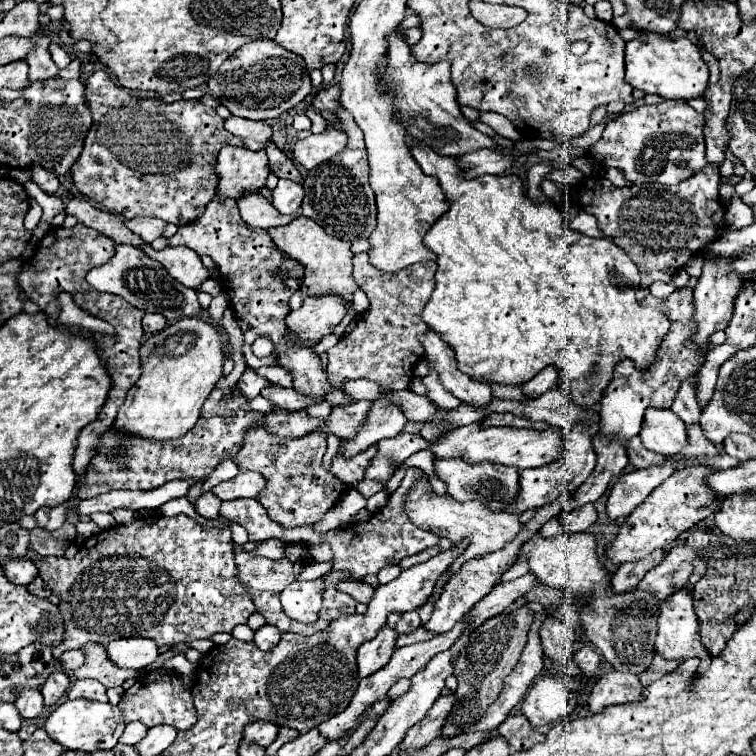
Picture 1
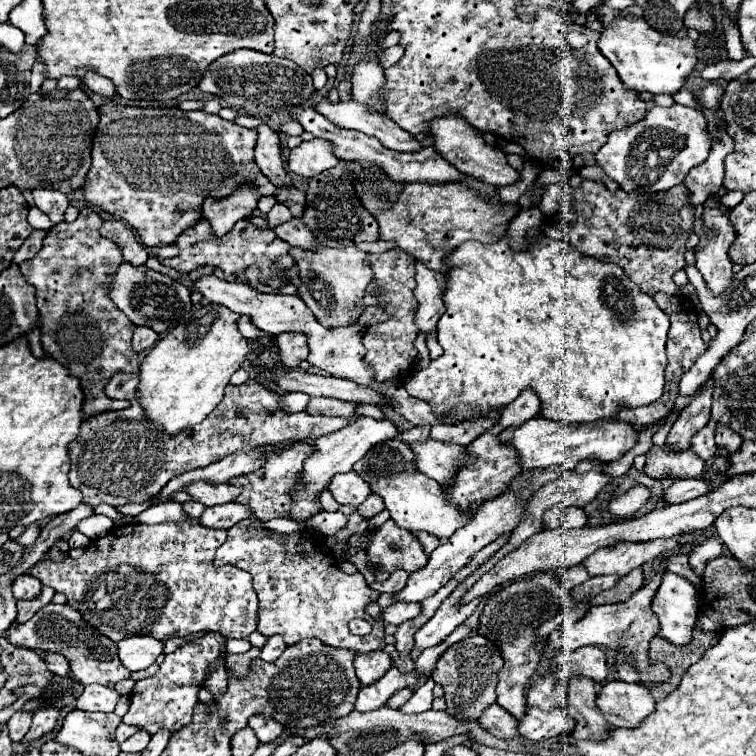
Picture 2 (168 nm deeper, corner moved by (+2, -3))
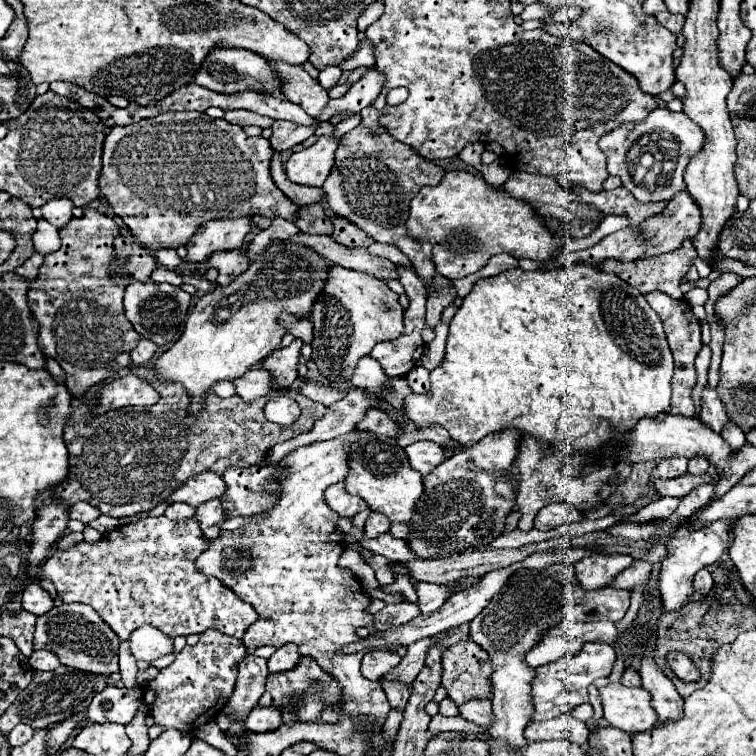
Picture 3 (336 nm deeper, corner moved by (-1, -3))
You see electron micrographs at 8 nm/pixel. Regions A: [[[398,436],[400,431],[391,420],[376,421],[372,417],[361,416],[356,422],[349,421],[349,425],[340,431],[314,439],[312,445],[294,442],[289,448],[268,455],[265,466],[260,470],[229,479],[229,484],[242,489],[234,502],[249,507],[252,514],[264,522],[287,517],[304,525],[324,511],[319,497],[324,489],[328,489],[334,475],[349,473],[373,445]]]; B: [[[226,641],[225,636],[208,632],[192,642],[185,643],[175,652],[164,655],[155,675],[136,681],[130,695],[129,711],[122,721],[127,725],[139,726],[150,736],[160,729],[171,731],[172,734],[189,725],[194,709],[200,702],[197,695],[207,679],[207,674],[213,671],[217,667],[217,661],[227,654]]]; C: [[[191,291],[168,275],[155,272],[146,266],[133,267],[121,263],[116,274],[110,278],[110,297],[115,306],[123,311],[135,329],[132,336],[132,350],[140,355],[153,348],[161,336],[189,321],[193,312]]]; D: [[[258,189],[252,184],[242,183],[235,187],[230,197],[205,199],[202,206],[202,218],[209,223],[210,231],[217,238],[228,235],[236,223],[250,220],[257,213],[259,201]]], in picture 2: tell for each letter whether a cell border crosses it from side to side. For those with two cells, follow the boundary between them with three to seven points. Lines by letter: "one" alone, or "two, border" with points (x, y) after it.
A: two, border (312, 445), (312, 451), (302, 463), (298, 482), (288, 492), (291, 497), (288, 517)
B: one
C: two, border (135, 326), (149, 326), (160, 336)
D: one

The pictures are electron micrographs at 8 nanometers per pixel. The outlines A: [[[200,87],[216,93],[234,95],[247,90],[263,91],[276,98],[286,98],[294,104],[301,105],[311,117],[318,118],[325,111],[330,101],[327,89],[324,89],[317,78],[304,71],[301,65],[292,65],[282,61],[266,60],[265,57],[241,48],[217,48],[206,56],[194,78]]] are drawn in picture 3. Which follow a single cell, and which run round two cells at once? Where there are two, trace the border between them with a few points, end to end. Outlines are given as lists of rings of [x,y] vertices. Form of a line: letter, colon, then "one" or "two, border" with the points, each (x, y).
A: two, border (271, 62), (272, 67), (283, 80), (282, 92), (285, 97)

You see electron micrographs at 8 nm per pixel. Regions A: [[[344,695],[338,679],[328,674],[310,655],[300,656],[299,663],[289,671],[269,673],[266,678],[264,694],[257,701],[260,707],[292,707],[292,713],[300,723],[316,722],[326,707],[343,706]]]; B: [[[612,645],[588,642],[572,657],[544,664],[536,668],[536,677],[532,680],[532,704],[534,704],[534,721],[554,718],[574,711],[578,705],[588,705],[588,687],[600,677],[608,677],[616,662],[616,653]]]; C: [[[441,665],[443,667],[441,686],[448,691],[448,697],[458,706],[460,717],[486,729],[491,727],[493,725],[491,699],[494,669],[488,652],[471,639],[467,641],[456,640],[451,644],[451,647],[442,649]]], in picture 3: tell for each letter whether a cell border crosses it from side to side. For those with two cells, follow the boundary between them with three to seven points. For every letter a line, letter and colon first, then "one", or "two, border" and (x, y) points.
A: one
B: one
C: two, border (490, 700), (487, 698), (475, 698), (458, 706)

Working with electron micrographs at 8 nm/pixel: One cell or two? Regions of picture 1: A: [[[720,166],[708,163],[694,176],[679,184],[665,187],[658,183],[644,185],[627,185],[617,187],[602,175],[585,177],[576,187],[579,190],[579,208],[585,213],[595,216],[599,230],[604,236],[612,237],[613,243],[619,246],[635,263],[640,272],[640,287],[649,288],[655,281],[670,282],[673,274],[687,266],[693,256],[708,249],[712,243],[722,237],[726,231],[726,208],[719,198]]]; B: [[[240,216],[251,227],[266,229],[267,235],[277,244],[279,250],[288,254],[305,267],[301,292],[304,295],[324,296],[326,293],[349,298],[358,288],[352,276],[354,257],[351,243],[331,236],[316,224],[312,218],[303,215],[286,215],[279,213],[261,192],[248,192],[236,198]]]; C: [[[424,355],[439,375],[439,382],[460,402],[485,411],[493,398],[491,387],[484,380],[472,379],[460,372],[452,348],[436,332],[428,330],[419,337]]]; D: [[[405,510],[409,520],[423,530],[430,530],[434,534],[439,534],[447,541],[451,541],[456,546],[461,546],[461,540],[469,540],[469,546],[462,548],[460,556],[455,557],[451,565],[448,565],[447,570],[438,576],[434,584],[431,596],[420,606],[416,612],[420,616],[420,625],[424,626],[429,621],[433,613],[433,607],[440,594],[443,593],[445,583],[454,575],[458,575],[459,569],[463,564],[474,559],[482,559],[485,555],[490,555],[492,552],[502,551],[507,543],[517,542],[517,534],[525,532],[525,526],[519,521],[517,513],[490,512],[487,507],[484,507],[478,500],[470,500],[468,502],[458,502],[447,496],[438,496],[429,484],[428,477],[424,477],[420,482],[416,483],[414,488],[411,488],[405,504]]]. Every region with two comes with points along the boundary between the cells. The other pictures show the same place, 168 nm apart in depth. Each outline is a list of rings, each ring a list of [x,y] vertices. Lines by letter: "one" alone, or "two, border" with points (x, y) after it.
A: one
B: two, border (294, 215), (286, 223), (266, 229)
C: one
D: one

